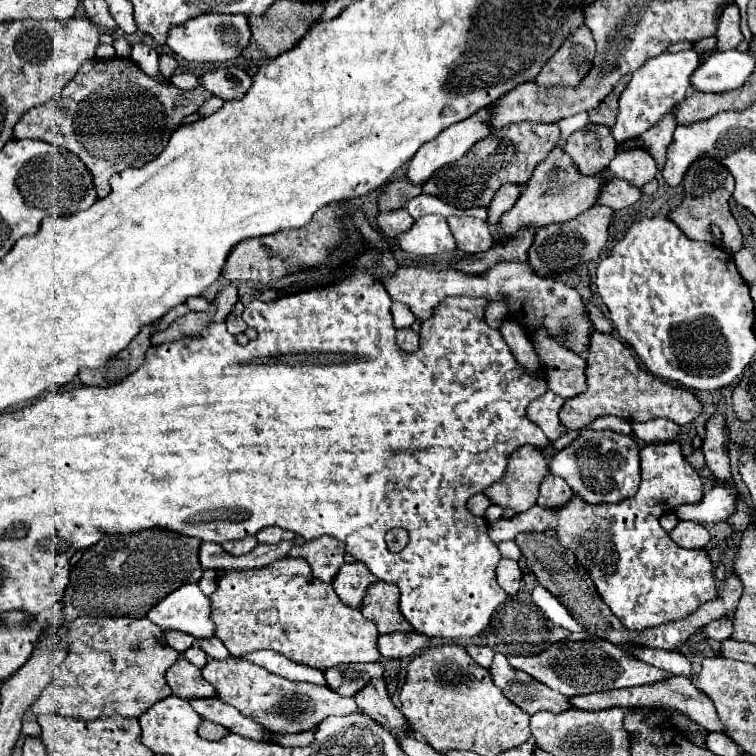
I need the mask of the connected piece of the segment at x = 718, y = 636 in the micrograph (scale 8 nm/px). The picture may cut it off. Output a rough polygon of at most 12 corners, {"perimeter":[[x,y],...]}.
{"perimeter":[[715,620],[701,636],[723,642],[733,632],[733,622]]}

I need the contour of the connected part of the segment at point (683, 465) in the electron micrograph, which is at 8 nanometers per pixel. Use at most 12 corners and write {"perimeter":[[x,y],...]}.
{"perimeter":[[679,443],[641,449],[617,504],[533,506],[491,522],[499,544],[553,530],[627,630],[717,598],[707,552],[663,512],[699,502]]}

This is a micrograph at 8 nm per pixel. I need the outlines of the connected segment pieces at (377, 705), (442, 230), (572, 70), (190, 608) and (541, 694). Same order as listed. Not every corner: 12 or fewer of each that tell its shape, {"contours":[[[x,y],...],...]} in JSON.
{"contours":[[[375,678],[355,694],[363,714],[397,734],[405,716],[393,706],[385,680]],[[439,214],[417,218],[395,240],[415,256],[455,250],[447,220]],[[579,26],[535,78],[577,86],[591,70],[595,40]],[[199,584],[163,598],[147,618],[163,630],[211,638],[211,602]],[[495,654],[489,672],[503,694],[529,714],[571,708],[529,674]]]}

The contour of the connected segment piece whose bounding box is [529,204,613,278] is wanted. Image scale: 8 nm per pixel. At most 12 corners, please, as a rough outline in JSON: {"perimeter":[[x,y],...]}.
{"perimeter":[[613,210],[537,230],[529,266],[549,278],[599,258]]}

